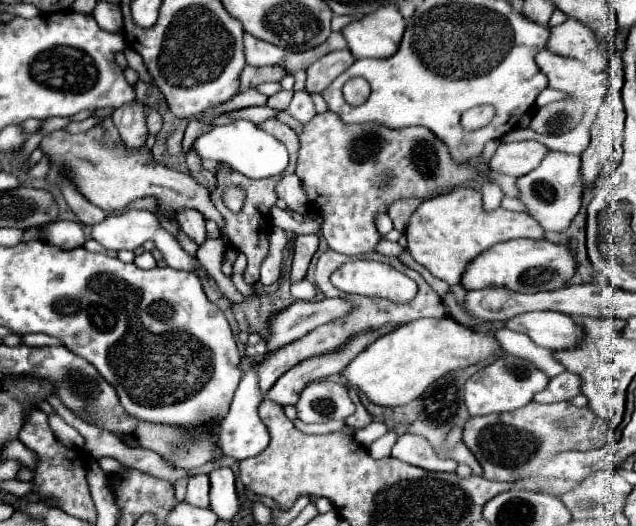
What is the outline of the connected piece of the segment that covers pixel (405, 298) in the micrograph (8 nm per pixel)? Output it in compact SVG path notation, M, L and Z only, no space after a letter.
M348 261L334 273L332 283L348 295L380 297L396 303L408 303L414 297L414 281L378 261Z

